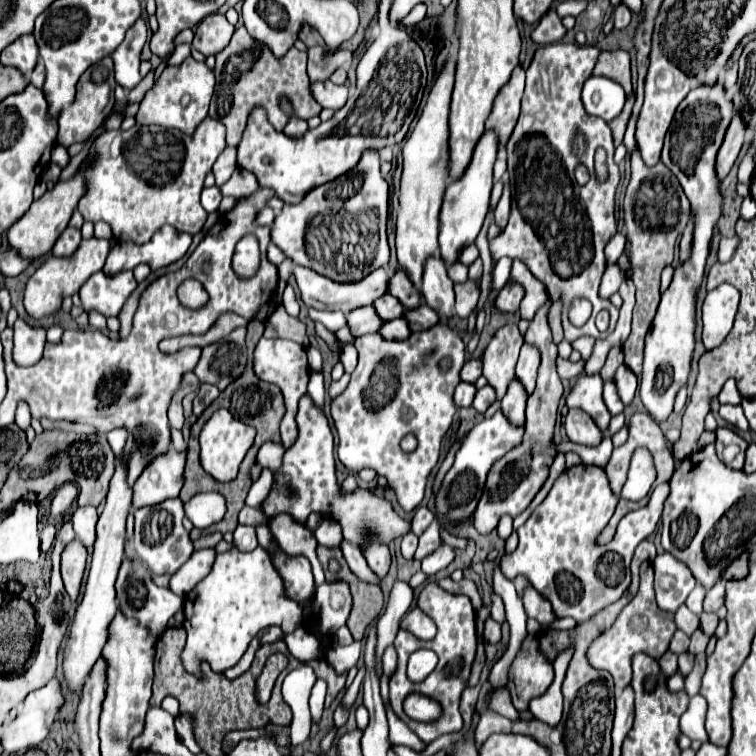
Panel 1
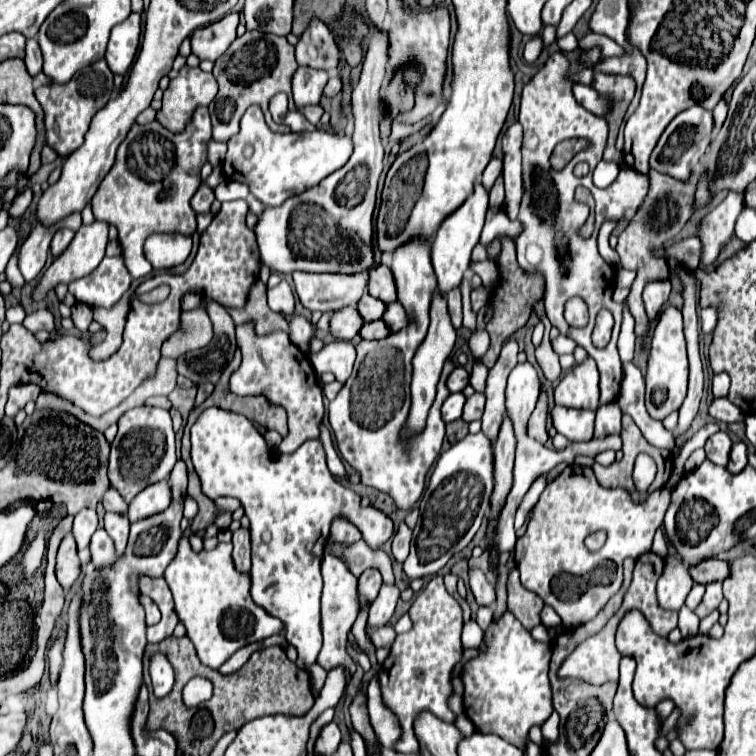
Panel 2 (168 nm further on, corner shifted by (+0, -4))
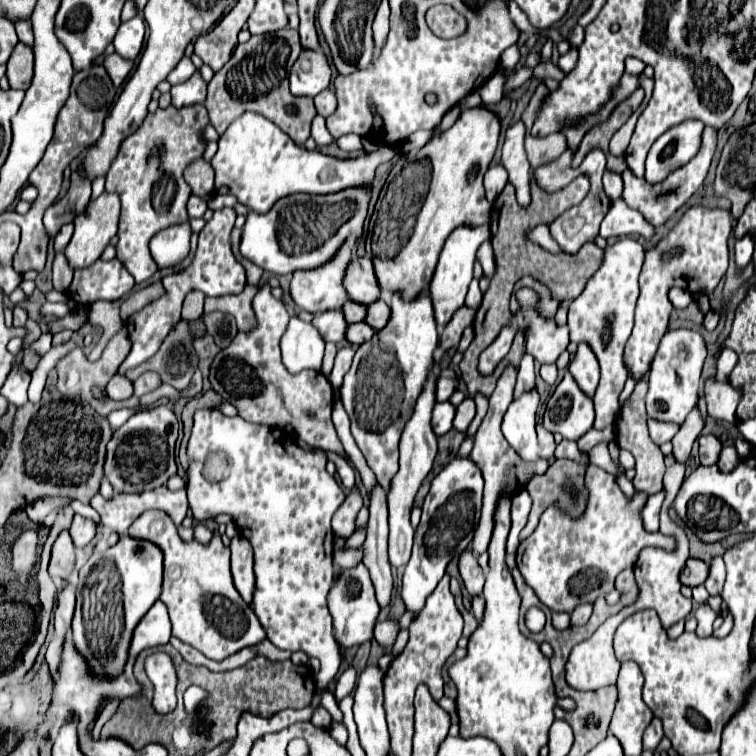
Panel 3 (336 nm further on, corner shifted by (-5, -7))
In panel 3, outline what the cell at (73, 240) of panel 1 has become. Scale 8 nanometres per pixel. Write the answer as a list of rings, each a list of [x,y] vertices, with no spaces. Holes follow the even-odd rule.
[[[64,224],[64,228],[60,228],[60,232],[54,238],[54,250],[64,250],[72,238],[74,226],[72,224]]]

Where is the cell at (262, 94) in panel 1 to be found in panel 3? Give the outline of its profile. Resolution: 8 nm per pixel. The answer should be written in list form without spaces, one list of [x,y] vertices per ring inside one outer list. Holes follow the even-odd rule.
[[[290,26],[272,34],[252,36],[246,44],[238,44],[232,58],[224,64],[222,70],[214,74],[214,78],[208,84],[208,96],[204,100],[204,108],[208,110],[210,124],[216,128],[216,132],[224,134],[224,130],[240,114],[256,112],[264,114],[278,128],[282,128],[294,140],[294,144],[302,146],[310,136],[310,122],[316,116],[316,108],[310,96],[292,96],[288,90],[288,72],[296,62],[300,50],[302,46],[298,30],[292,30]],[[288,106],[294,106],[296,112],[290,114],[286,110]]]

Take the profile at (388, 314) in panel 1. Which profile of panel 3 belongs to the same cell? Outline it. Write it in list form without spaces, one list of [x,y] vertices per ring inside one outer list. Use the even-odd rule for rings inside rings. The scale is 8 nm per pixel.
[[[348,300],[348,302],[342,306],[342,312],[344,312],[346,322],[362,322],[362,320],[364,320],[364,308],[366,308],[366,306]]]

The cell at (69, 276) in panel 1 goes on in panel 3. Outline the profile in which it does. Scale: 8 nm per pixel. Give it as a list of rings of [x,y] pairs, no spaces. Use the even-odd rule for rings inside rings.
[[[110,192],[90,198],[88,208],[74,216],[74,236],[66,246],[66,256],[72,268],[86,268],[100,258],[102,250],[116,234],[118,216],[120,198]]]

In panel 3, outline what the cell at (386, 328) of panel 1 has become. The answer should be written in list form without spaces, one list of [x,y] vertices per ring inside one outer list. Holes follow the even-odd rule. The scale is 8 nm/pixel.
[[[364,322],[348,324],[348,328],[346,328],[346,340],[356,346],[360,346],[362,342],[368,342],[372,336],[374,336],[374,330],[368,328],[368,324],[364,324]]]

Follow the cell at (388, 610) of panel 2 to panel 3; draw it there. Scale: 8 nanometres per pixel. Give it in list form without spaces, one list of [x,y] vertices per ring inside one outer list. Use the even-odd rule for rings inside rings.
[[[376,484],[370,492],[370,520],[364,540],[364,566],[370,572],[372,584],[376,588],[376,600],[380,606],[390,604],[394,590],[394,580],[388,564],[386,542],[388,542],[388,510],[386,510],[386,490]]]

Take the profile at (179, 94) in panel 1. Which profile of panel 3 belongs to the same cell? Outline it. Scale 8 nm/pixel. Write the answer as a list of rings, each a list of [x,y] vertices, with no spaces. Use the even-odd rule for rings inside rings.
[[[198,72],[194,76],[178,86],[172,86],[172,106],[182,108],[182,106],[192,106],[192,104],[202,104],[206,96],[206,82],[200,78]]]

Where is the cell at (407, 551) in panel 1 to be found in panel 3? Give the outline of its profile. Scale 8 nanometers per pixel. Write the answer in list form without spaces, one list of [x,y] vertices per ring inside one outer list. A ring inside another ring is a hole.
[[[438,368],[430,374],[424,392],[420,394],[416,408],[414,408],[414,416],[410,418],[410,422],[404,428],[402,440],[400,440],[400,470],[396,472],[396,476],[390,480],[390,488],[388,488],[388,522],[390,522],[390,538],[388,538],[388,556],[390,556],[390,564],[392,568],[404,566],[408,562],[410,550],[412,550],[412,538],[414,538],[414,528],[410,526],[410,510],[414,504],[414,496],[422,484],[422,480],[428,476],[434,456],[436,456],[436,436],[432,432],[432,408],[436,404],[434,400],[434,384],[436,384],[436,372]]]

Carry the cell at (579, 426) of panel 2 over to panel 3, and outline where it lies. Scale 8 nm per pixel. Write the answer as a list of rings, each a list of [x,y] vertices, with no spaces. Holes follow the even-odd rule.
[[[570,372],[564,374],[554,394],[546,404],[542,426],[552,434],[562,434],[568,440],[578,440],[594,424],[592,398],[586,396]]]

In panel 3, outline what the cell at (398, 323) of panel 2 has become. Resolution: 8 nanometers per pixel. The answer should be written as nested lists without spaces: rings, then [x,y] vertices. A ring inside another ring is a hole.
[[[378,298],[376,302],[372,302],[372,304],[366,306],[366,318],[364,318],[364,322],[368,326],[372,326],[374,330],[380,330],[388,322],[388,312],[390,312],[388,304]]]

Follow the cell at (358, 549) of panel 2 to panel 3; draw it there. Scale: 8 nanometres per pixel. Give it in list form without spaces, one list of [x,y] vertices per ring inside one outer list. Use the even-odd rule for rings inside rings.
[[[336,550],[334,552],[334,564],[340,566],[340,568],[346,568],[346,566],[352,566],[356,562],[362,562],[362,550]]]

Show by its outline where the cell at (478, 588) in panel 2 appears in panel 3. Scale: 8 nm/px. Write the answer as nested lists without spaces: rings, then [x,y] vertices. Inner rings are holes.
[[[470,550],[460,552],[460,556],[458,556],[458,570],[460,570],[462,582],[464,582],[464,588],[468,590],[468,594],[470,596],[478,596],[482,592],[482,588],[484,588],[484,572],[478,566],[478,562],[472,556]]]

